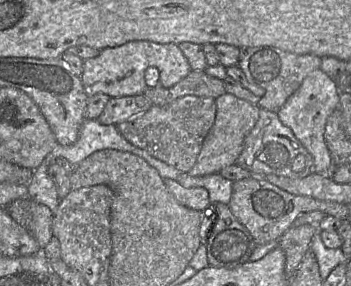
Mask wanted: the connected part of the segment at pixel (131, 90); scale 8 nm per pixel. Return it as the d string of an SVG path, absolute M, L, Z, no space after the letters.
M136 40L118 47L104 48L97 57L84 59L80 77L88 96L98 93L104 93L110 97L143 95L151 87L145 79L146 71L151 67L159 71L160 84L154 86L165 88L172 87L192 71L178 44Z

